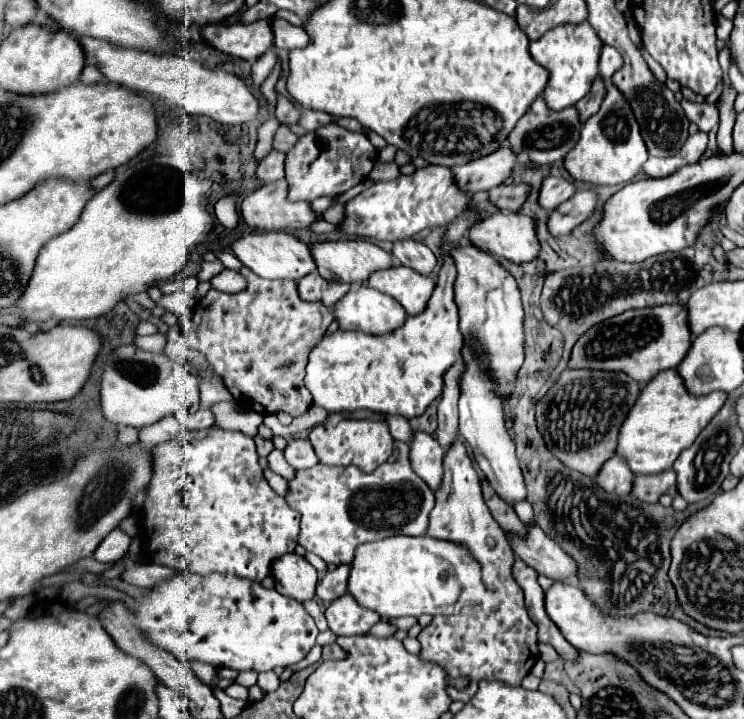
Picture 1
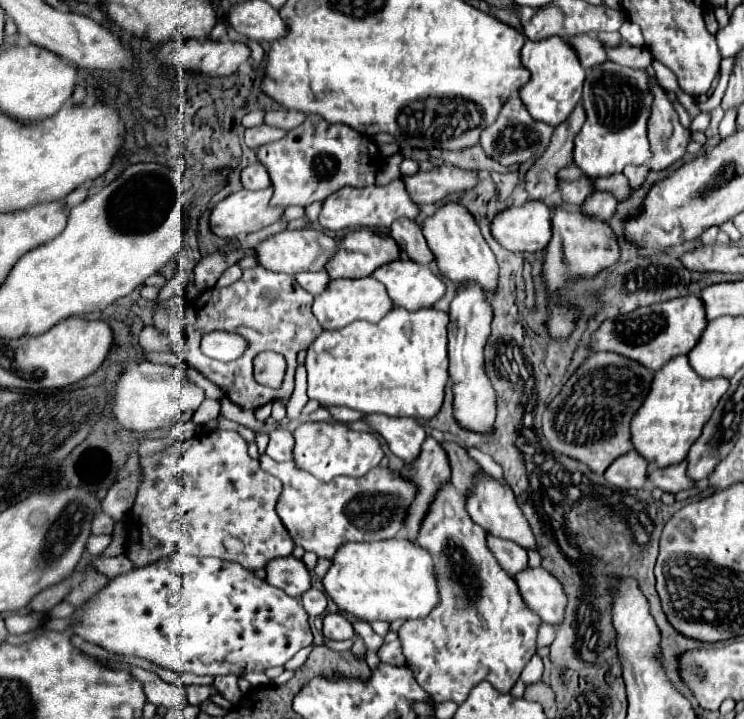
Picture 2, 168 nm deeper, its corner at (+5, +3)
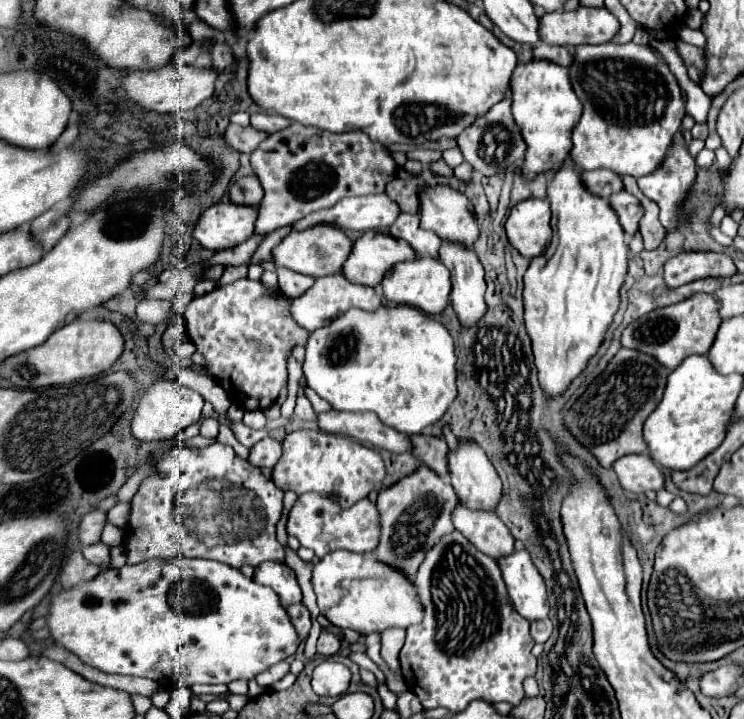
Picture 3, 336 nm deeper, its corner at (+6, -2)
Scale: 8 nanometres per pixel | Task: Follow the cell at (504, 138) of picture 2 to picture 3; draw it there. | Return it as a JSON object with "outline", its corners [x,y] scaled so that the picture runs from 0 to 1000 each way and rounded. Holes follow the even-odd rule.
{"outline":[[[673,140],[673,143],[663,146],[663,152],[657,152],[657,157],[652,157],[652,163],[647,163],[647,168],[638,168],[630,179],[625,179],[625,185],[620,185],[620,191],[614,191],[614,199],[620,204],[625,224],[633,227],[633,232],[641,241],[655,243],[655,246],[673,241],[684,229],[700,227],[703,216],[706,216],[706,204],[708,204],[695,171],[690,168],[687,140]]]}

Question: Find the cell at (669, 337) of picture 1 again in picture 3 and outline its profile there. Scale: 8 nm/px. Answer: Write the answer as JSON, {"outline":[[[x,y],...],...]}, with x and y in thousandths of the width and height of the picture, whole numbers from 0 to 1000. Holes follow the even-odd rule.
{"outline":[[[937,408],[915,421],[880,430],[870,438],[853,444],[837,460],[835,480],[843,485],[872,491],[891,510],[905,516],[926,494],[950,494],[966,452],[969,452],[969,444],[964,441],[964,419],[958,419],[958,410]]]}

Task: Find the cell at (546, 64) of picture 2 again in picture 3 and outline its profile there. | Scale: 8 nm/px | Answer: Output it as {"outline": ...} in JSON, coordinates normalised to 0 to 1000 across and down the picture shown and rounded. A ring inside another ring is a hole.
{"outline":[[[714,82],[692,93],[687,104],[690,166],[700,177],[708,199],[703,246],[716,249],[735,235],[751,232],[765,216],[765,185],[781,163],[781,143],[767,121],[765,96],[735,82]]]}

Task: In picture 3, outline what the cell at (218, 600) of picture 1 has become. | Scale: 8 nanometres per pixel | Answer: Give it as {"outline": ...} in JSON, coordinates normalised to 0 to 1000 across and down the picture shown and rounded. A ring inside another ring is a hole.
{"outline":[[[211,777],[211,780],[198,780],[187,786],[168,786],[163,791],[144,791],[136,794],[125,808],[117,808],[114,814],[103,814],[103,819],[82,822],[69,833],[69,847],[66,847],[66,861],[63,872],[69,875],[71,889],[98,905],[109,919],[117,925],[125,925],[141,936],[160,936],[160,939],[184,939],[184,942],[200,942],[208,944],[216,953],[224,955],[257,955],[262,950],[310,950],[316,944],[340,944],[348,936],[359,933],[362,928],[372,925],[375,919],[383,919],[399,908],[399,900],[405,894],[405,886],[399,883],[399,875],[386,853],[386,847],[378,841],[372,825],[356,814],[343,811],[340,805],[332,805],[321,791],[313,791],[308,786],[297,786],[292,780],[278,780],[278,777]]]}

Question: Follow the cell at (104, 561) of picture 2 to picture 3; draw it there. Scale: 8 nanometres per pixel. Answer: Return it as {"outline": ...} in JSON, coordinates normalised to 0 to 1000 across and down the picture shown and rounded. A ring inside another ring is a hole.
{"outline":[[[133,752],[133,755],[117,758],[117,761],[112,761],[109,766],[112,766],[112,775],[114,775],[120,783],[125,783],[125,786],[130,786],[130,789],[136,789],[136,791],[147,791],[149,775],[147,775],[147,766],[144,766],[144,758],[141,758],[141,755]]]}

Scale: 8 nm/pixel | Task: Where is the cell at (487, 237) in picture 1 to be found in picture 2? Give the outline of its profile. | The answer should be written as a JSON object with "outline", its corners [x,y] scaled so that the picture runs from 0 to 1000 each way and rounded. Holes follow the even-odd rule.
{"outline":[[[712,278],[699,287],[675,292],[661,309],[664,331],[685,350],[723,350],[731,348],[742,328],[742,292],[726,281]]]}

